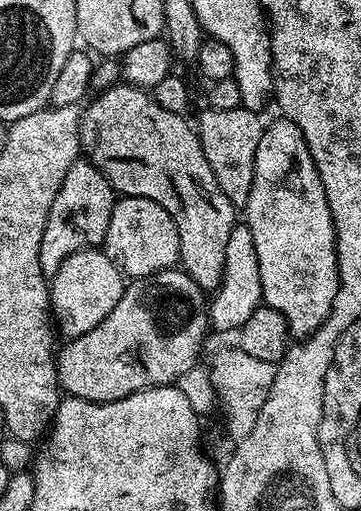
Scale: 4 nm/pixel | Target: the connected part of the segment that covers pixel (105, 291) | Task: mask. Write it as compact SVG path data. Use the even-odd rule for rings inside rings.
M99 248L83 249L70 255L64 260L62 267L58 267L58 271L51 274L50 277L50 308L59 332L61 329L66 335L65 338L71 339L81 337L86 331L98 327L98 323L102 323L102 319L106 319L106 315L110 315L110 311L114 311L114 307L118 307L118 299L122 299L125 284L124 274L108 258L108 254Z

